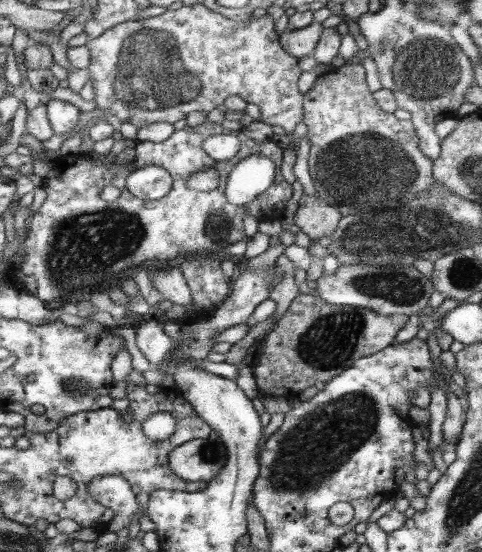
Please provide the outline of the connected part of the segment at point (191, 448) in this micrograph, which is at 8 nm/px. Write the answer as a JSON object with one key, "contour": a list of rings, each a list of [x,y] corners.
{"contour":[[[219,438],[193,439],[169,454],[169,466],[191,483],[206,483],[217,478],[227,461],[228,452]]]}

